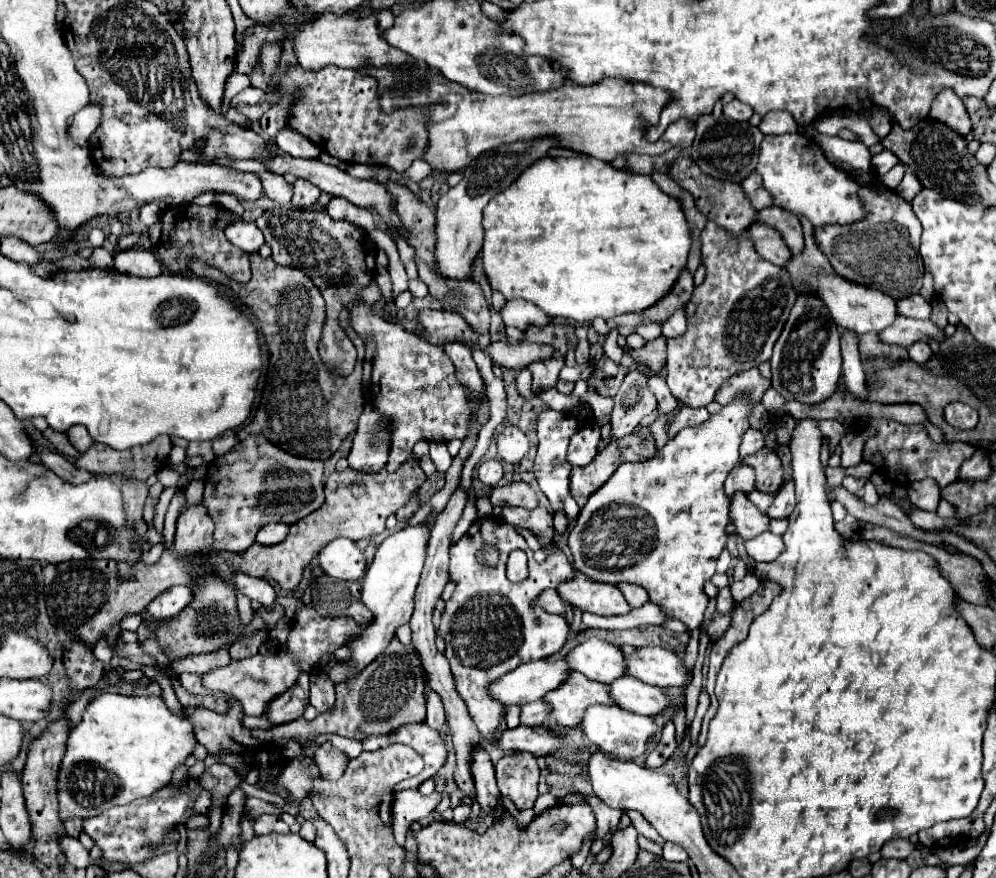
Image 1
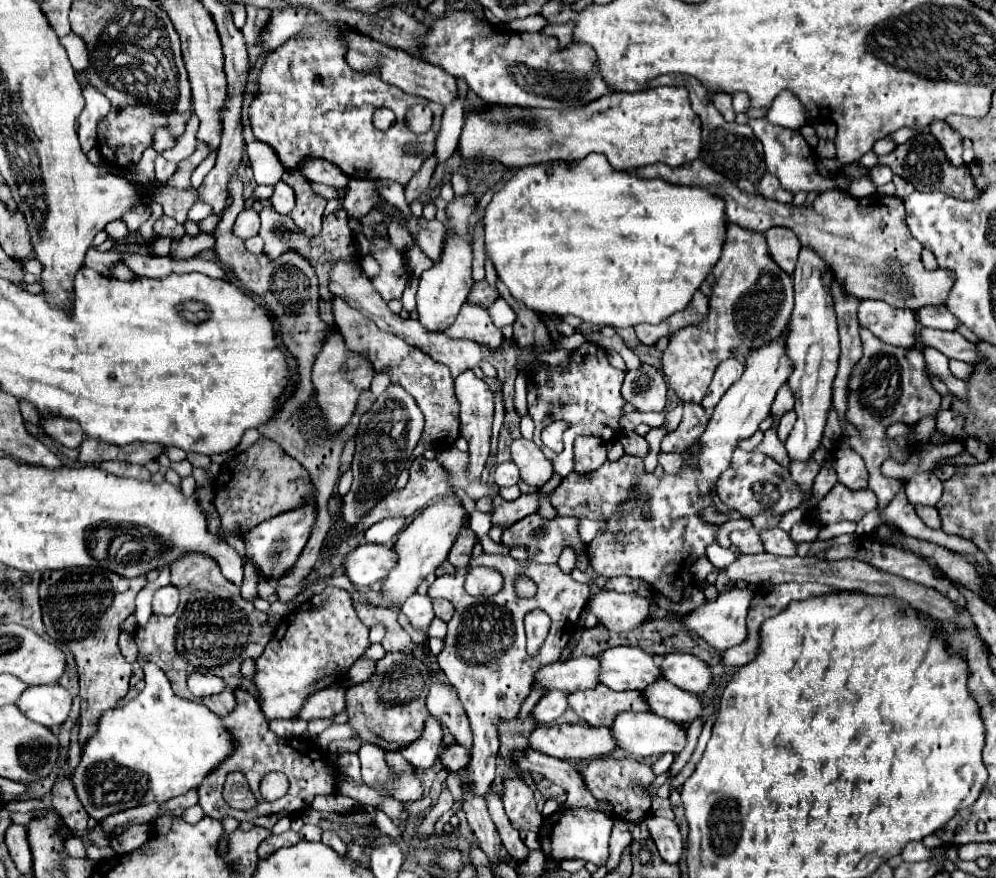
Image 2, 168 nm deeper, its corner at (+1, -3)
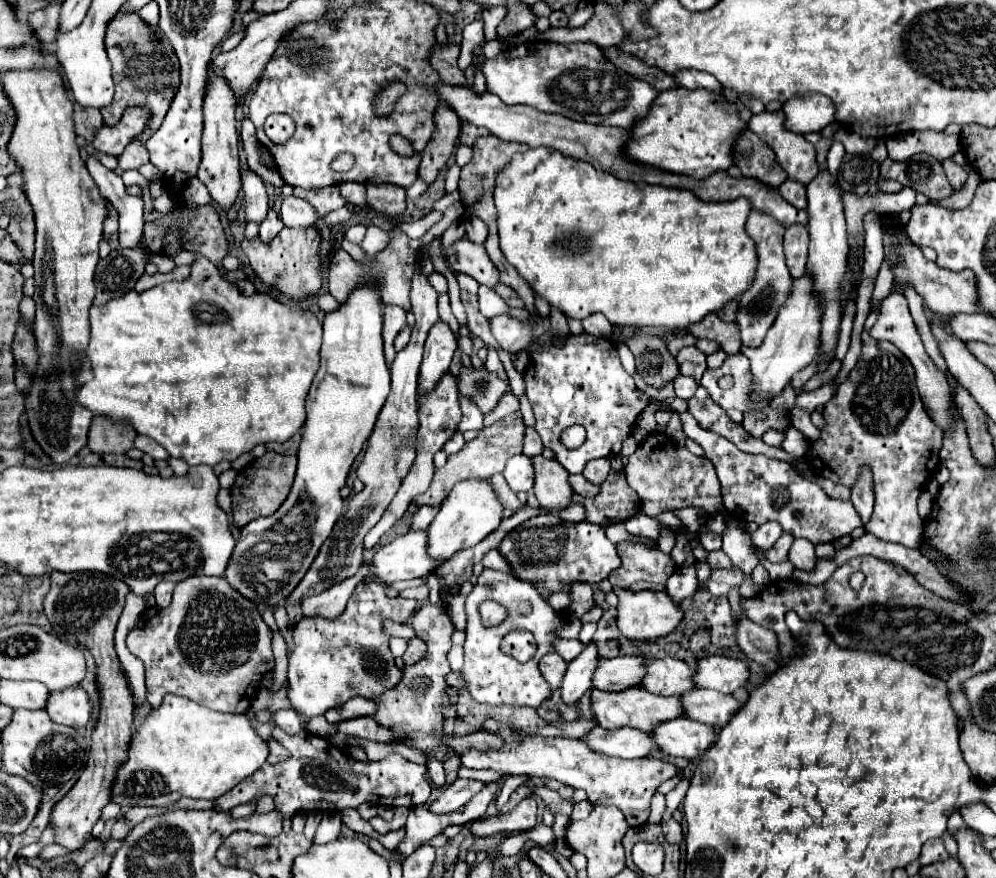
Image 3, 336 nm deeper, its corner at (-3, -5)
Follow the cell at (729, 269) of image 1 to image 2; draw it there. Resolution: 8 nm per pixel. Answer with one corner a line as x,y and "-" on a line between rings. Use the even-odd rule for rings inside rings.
739,225
727,227
727,243
721,255
721,261
713,269
713,275
717,283
713,285
713,295
709,299
709,315
703,323
683,327
681,331
673,333
673,339
669,347
663,351
663,373
667,375
667,381
675,395
681,401
693,401
701,403
711,379
715,367
729,357
745,357
755,347
761,347
765,341
771,341
781,335
785,325
789,323
789,315
793,311
793,279
787,275
769,255
767,241
763,233
747,231

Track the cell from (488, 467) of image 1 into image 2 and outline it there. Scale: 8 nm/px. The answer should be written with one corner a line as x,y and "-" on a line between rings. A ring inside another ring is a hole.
505,461
501,465
495,467
495,471
491,473
493,481
499,485
499,487
511,487
511,485
517,485
521,475
519,475
519,467
513,463
513,461

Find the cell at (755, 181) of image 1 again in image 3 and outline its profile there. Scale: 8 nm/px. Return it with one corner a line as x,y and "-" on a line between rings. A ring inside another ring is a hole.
787,179
785,183
781,183
779,187
779,193
785,201
789,201
793,207
797,209
807,209
807,195
805,195
805,185
797,183
797,181
791,181

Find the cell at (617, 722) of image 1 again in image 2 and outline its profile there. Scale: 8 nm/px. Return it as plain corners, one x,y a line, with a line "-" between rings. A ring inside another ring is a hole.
621,713
611,725
617,747
641,757
679,753
685,743
685,727
655,713

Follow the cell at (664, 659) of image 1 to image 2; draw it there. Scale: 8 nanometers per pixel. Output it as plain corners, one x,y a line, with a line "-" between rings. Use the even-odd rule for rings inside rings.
689,653
665,655
661,661
661,673
667,681
691,693
703,693
713,681
709,665

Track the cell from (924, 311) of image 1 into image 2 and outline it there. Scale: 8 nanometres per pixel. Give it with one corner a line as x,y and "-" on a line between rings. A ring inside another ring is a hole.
937,305
937,307
923,307
921,311
915,313
919,323
923,327
931,327
931,329
945,329
945,331
957,331
959,327
959,319
945,307
945,305

